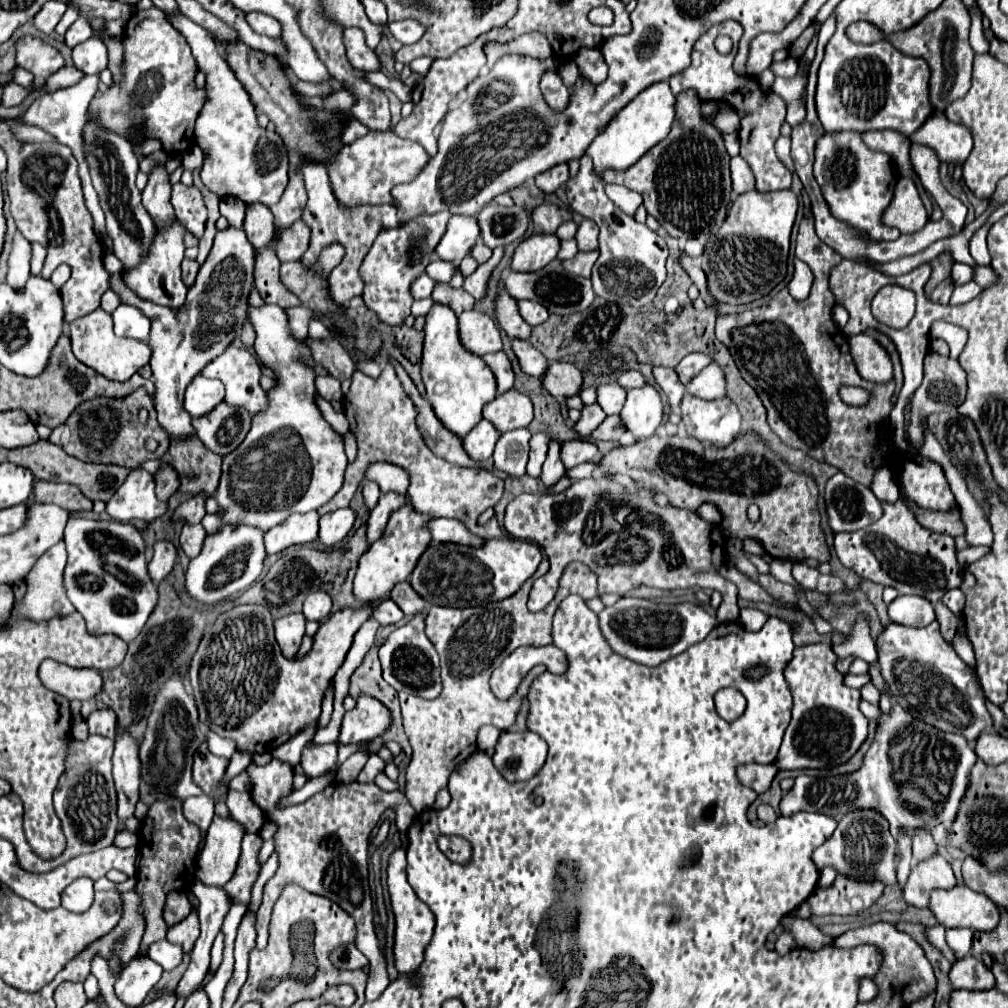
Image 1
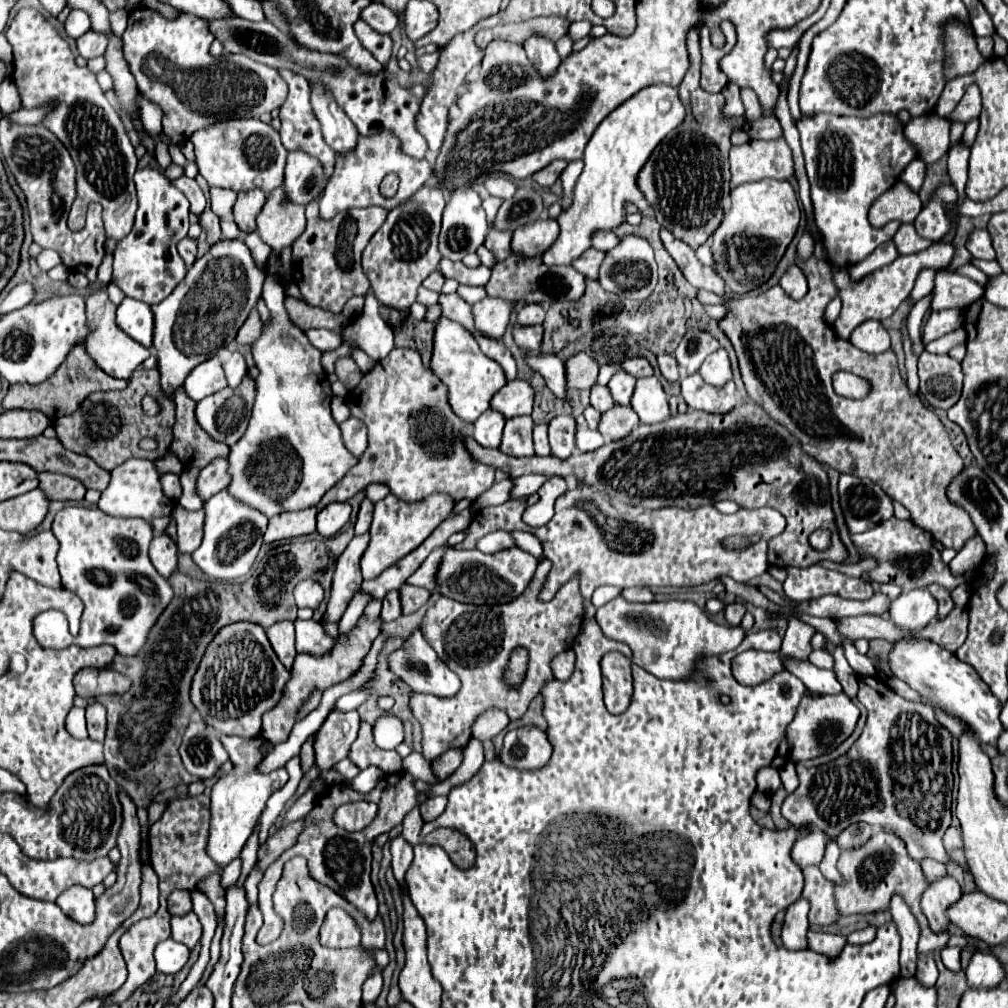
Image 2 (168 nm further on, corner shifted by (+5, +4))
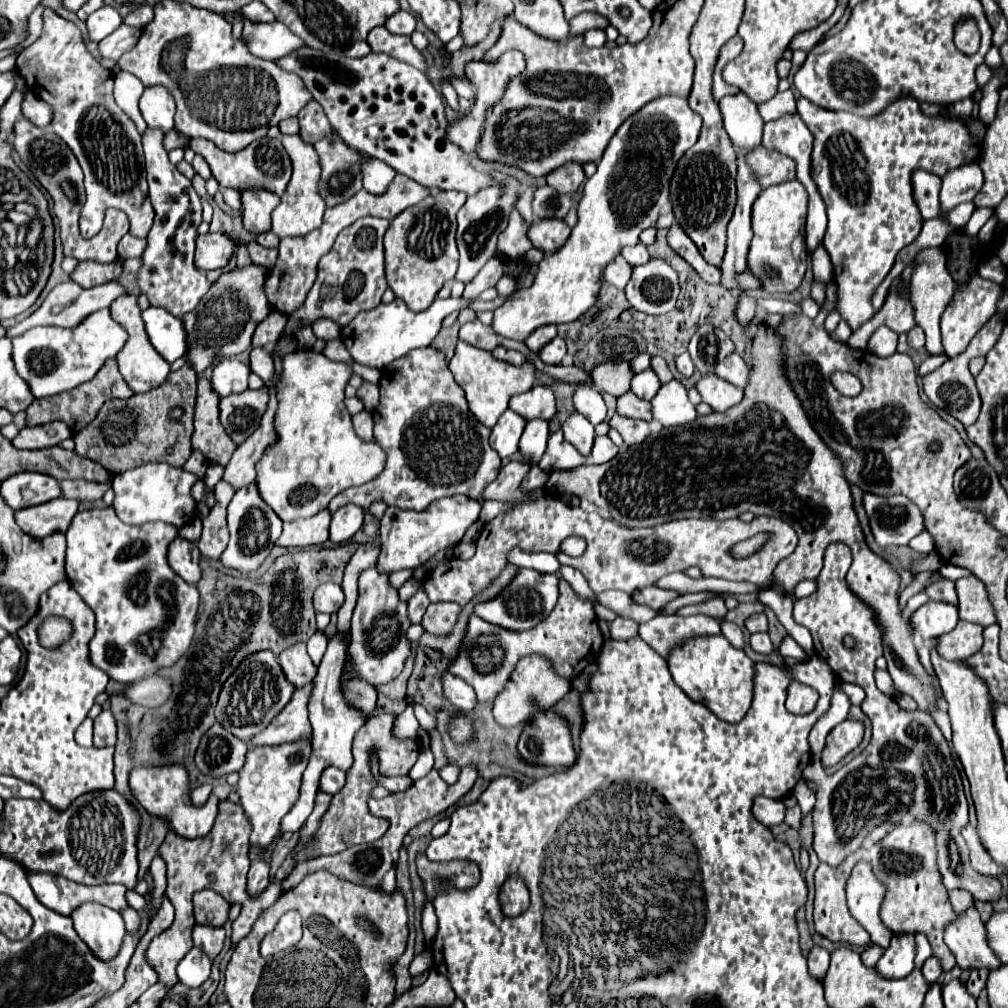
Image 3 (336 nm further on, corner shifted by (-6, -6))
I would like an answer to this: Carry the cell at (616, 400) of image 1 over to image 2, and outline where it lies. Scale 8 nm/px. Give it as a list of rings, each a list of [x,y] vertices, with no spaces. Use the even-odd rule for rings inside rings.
[[[620,370],[618,374],[612,376],[610,380],[610,390],[612,390],[612,396],[616,400],[616,404],[628,404],[630,398],[632,398],[632,392],[634,392],[634,384],[636,384],[636,376]]]

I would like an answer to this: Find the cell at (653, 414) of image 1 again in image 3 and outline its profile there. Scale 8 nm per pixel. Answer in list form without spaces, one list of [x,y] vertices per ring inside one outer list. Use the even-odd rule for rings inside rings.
[[[671,380],[659,388],[657,396],[651,400],[651,412],[653,420],[663,428],[683,426],[697,418],[695,406],[689,402],[687,390],[679,380]]]

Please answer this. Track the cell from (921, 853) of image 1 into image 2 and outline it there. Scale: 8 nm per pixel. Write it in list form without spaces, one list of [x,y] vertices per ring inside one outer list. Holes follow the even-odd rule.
[[[922,860],[922,870],[924,870],[924,876],[928,878],[928,882],[936,882],[940,878],[944,878],[948,872],[942,864],[938,864],[936,860]]]

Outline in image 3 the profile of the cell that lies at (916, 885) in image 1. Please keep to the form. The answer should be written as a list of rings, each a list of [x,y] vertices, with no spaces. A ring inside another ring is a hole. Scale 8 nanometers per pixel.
[[[969,906],[961,914],[955,914],[953,922],[945,926],[943,940],[957,958],[957,964],[965,968],[997,968],[1001,962],[987,946],[983,922],[975,906]]]

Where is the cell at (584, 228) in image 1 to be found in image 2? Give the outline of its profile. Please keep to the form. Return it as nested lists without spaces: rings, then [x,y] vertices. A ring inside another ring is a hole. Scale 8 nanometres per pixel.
[[[598,232],[598,236],[594,236],[594,244],[592,246],[598,248],[598,250],[608,252],[610,248],[614,248],[618,244],[620,244],[620,238],[614,232]]]

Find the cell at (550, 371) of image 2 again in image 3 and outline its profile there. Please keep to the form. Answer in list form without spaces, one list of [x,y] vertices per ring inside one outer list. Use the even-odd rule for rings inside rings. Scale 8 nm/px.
[[[577,384],[573,394],[573,406],[579,414],[583,414],[591,424],[599,424],[605,420],[607,406],[601,394],[589,384]]]

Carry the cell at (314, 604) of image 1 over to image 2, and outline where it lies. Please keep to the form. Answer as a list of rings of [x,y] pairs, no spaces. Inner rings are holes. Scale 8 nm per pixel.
[[[302,580],[296,590],[294,590],[294,598],[296,598],[296,604],[298,608],[318,608],[318,604],[322,602],[324,598],[324,588],[316,582],[316,580]]]

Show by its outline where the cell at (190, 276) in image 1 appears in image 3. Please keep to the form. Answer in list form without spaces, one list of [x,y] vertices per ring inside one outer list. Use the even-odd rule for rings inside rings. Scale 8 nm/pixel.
[[[205,234],[197,238],[197,250],[195,250],[195,266],[199,270],[213,270],[213,268],[225,268],[235,242],[227,234]]]

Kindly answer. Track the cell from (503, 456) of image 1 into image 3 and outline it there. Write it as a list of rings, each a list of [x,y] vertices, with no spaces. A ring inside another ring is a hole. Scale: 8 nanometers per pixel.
[[[545,420],[527,422],[521,442],[519,442],[519,452],[529,460],[531,466],[537,466],[541,462],[541,456],[547,446],[547,438],[549,438],[549,428]]]

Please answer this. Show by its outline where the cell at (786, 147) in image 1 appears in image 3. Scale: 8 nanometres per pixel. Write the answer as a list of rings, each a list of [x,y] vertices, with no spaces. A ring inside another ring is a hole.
[[[759,146],[747,154],[747,164],[759,180],[761,188],[769,188],[773,184],[783,184],[795,178],[795,162],[775,150],[765,150]]]

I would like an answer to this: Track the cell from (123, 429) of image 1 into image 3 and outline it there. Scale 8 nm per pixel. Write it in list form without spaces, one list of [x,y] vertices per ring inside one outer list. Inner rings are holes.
[[[183,366],[181,370],[171,372],[161,386],[149,392],[133,394],[127,400],[109,400],[103,404],[93,422],[73,434],[75,452],[101,464],[111,474],[121,474],[149,462],[167,462],[181,468],[191,456],[195,394],[197,374],[189,366]],[[173,406],[181,406],[185,410],[181,420],[169,420],[169,410]],[[167,448],[173,448],[171,456],[167,454]]]

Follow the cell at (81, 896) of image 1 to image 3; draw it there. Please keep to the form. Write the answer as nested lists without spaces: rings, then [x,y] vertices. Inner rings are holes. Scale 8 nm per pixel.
[[[83,902],[73,910],[73,927],[79,938],[101,960],[111,960],[125,936],[125,924],[119,912],[97,902]]]

